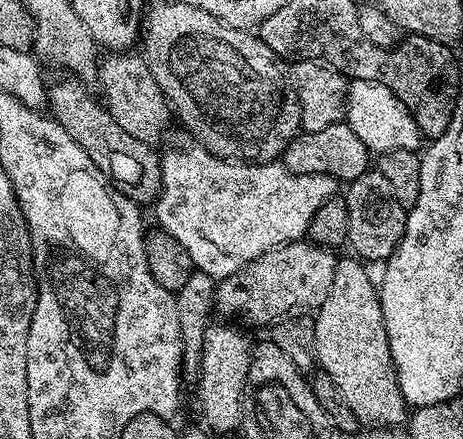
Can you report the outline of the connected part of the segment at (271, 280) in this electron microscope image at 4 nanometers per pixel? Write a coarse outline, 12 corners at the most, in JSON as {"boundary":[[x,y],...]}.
{"boundary":[[283,243],[218,280],[214,310],[264,329],[329,297],[337,255]]}

